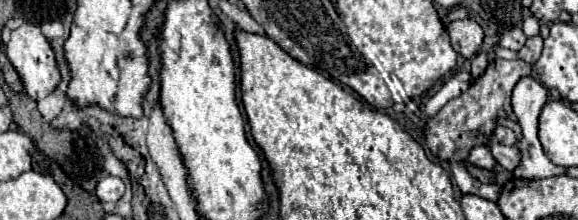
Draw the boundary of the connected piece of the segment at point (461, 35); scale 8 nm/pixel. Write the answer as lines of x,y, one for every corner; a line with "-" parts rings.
466,18
466,20
452,22
446,30
450,34
450,42
452,42
452,48
456,50
456,54
460,54
464,58
474,58
478,54
478,50
482,46
482,38
484,38
480,24

